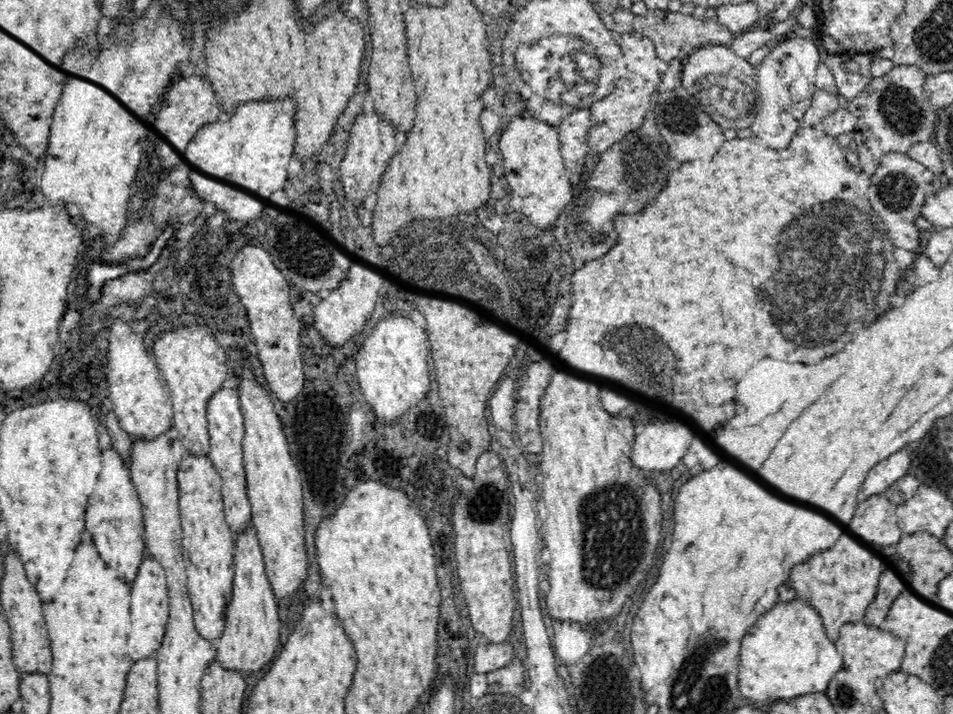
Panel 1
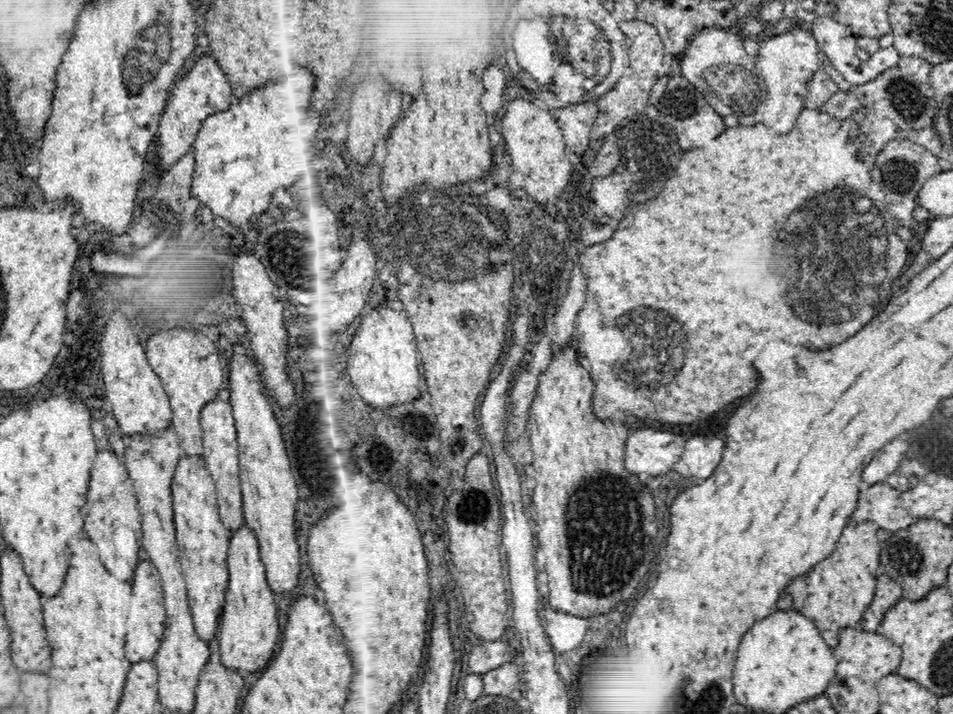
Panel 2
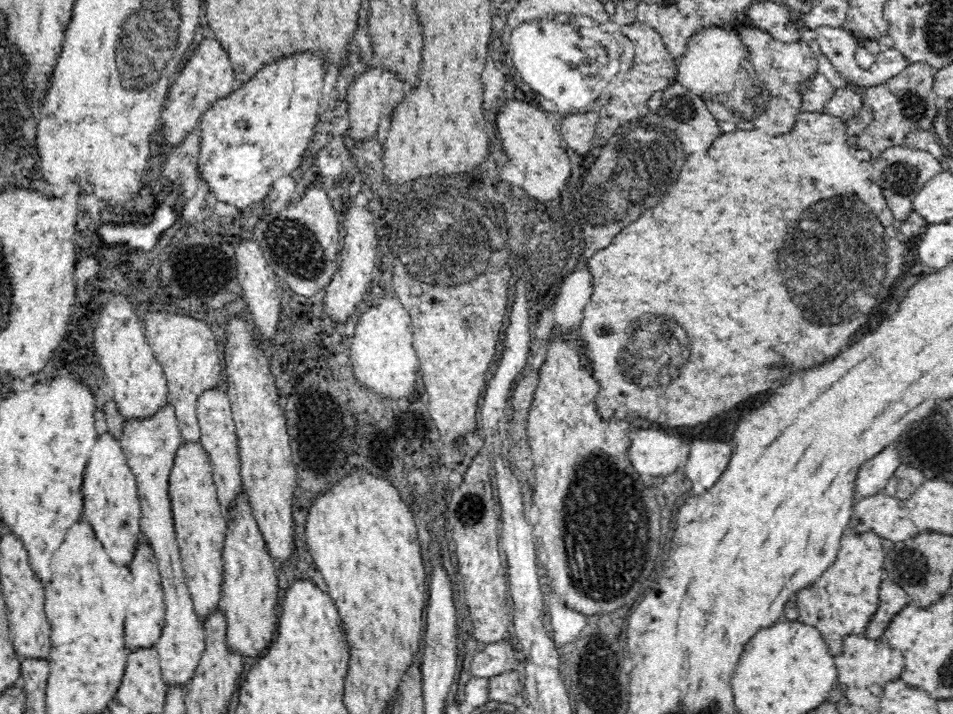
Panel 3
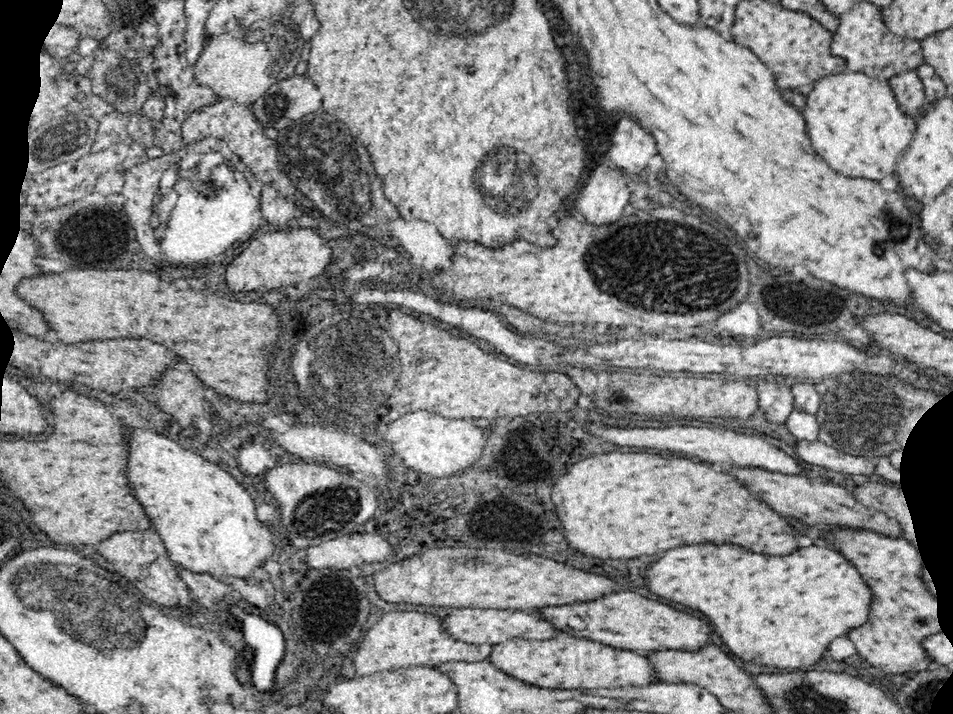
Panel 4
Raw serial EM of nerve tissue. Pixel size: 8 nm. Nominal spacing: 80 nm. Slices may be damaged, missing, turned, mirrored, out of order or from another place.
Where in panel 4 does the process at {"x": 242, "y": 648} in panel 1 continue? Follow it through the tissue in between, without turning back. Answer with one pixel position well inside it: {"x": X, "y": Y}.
{"x": 628, "y": 620}

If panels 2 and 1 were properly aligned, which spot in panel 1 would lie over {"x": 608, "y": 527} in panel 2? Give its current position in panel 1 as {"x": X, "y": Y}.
{"x": 617, "y": 520}

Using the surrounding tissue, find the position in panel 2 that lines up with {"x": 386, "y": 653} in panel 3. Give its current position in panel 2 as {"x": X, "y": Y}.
{"x": 384, "y": 647}

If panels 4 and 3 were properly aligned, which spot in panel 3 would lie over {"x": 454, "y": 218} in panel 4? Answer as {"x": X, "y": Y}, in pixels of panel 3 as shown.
{"x": 608, "y": 306}

